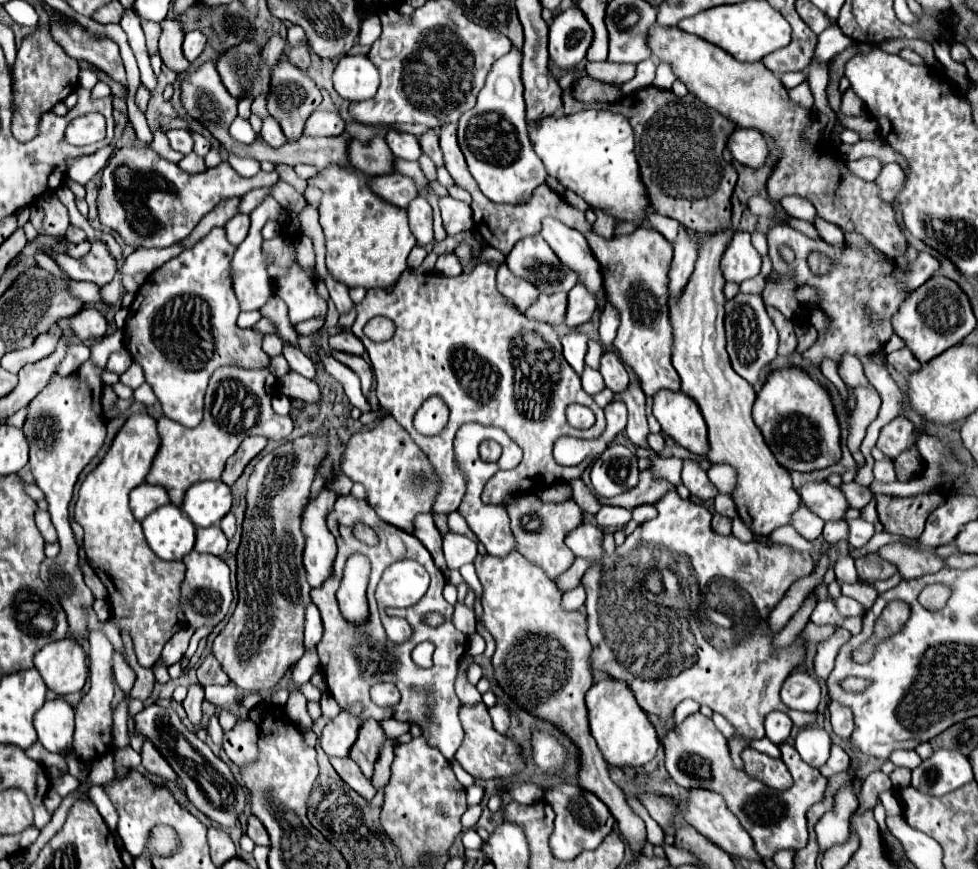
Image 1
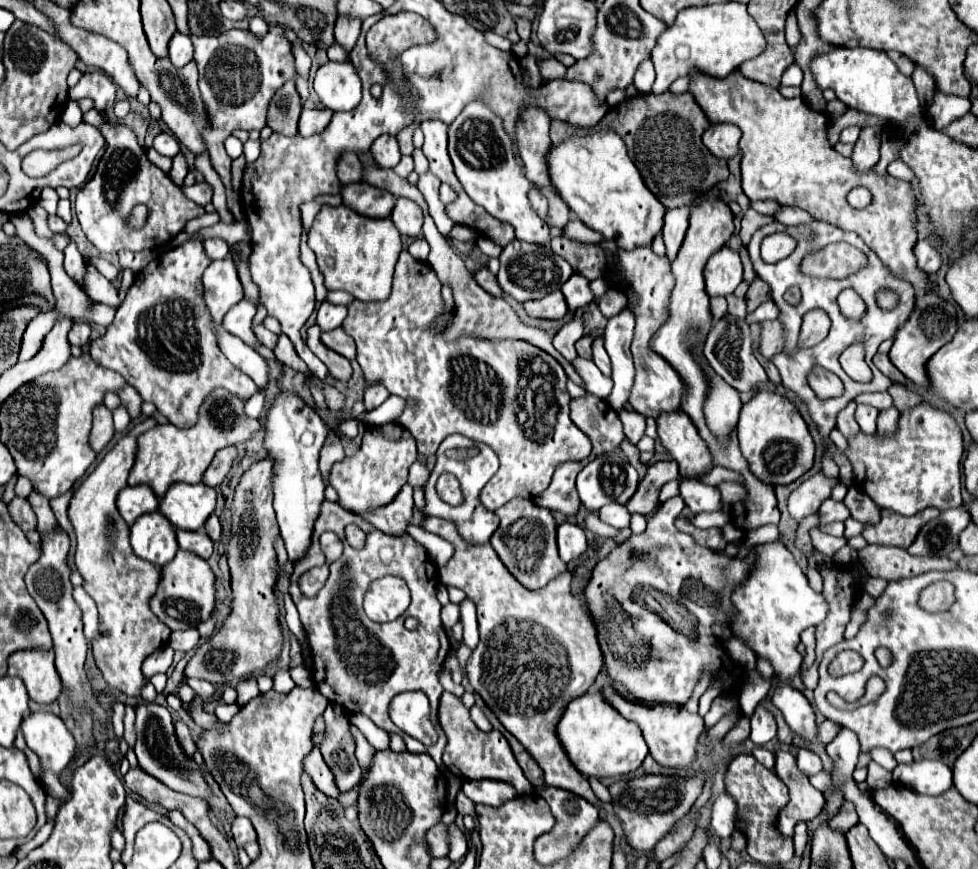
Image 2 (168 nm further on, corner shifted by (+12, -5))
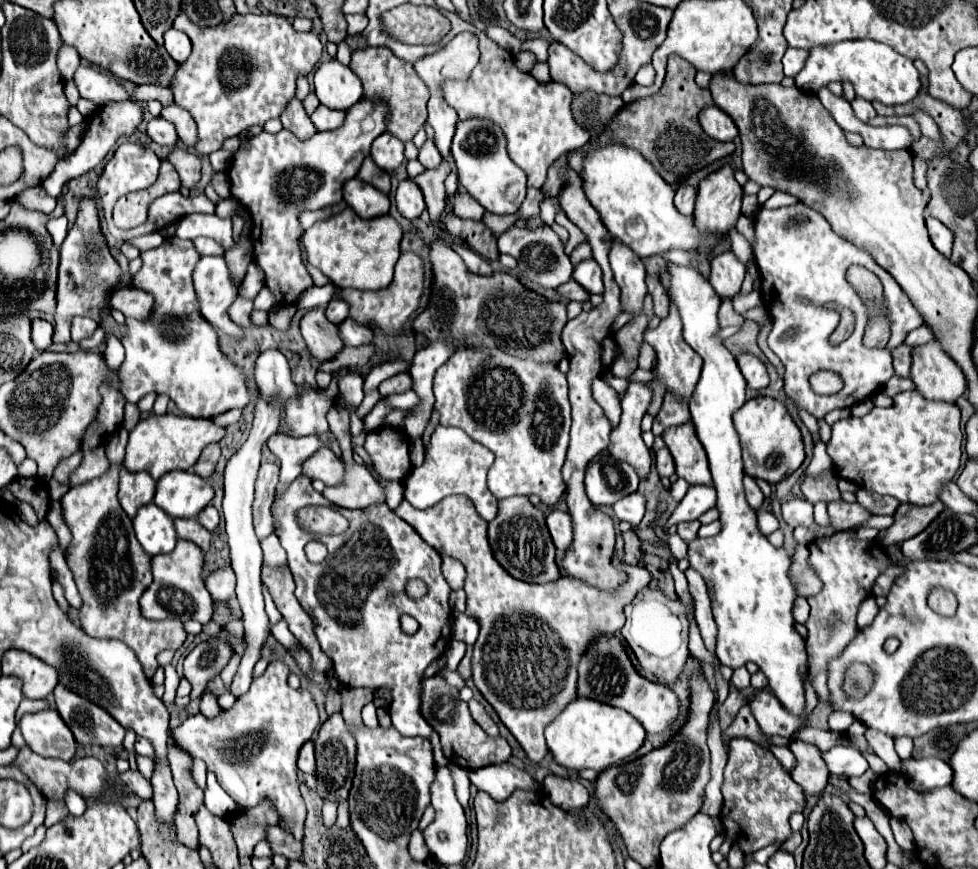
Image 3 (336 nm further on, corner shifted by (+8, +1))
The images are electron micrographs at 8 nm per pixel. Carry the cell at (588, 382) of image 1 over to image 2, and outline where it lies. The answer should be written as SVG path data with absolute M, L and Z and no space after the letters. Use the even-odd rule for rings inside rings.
M576 358L574 360L574 366L578 370L578 374L582 376L584 384L586 384L586 392L588 394L594 394L598 398L606 398L612 390L612 378L610 376L604 376L596 364L592 360L586 360L586 358Z

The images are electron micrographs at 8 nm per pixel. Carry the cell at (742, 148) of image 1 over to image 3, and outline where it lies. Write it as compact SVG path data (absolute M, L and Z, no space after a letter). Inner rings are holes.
M712 106L700 112L700 124L704 128L704 132L720 142L732 142L738 136L738 128L736 124L730 120L730 116L726 116L720 108Z

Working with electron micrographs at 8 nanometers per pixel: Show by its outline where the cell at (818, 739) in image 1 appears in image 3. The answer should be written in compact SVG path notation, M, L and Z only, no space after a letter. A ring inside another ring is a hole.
M834 746L832 750L822 754L830 774L846 774L846 776L862 776L868 770L866 758L854 746Z

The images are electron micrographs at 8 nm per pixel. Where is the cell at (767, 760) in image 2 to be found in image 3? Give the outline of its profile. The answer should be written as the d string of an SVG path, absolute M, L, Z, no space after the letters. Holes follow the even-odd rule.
M770 746L770 752L776 756L776 760L778 760L786 770L790 770L790 768L794 766L794 756L792 756L792 752L790 752L788 746Z

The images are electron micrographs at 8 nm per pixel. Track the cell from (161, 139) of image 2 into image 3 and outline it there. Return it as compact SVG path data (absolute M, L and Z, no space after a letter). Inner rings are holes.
M154 118L148 122L148 136L154 142L158 142L162 146L170 146L170 148L176 146L176 142L178 142L178 134L176 134L174 124L164 118Z

